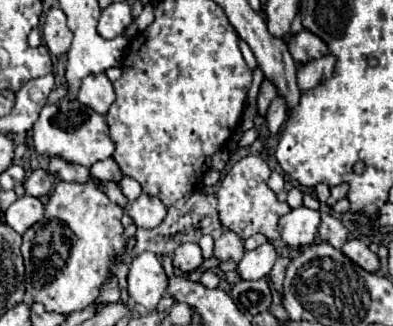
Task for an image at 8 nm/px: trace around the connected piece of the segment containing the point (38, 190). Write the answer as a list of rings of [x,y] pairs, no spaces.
[[[34,169],[32,175],[26,179],[24,187],[26,187],[26,193],[28,195],[34,195],[34,197],[42,197],[42,195],[48,195],[50,189],[52,189],[52,175],[44,169]]]

